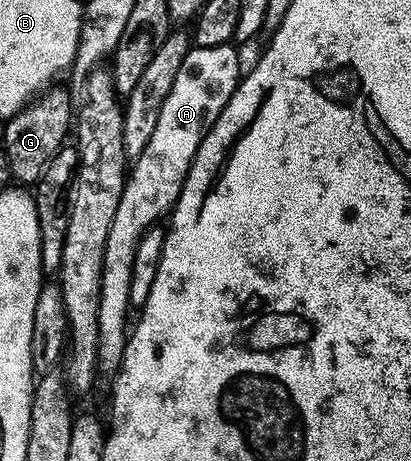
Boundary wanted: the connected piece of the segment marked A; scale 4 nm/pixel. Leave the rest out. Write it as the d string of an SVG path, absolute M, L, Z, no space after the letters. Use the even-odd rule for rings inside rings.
M232 43L213 47L193 46L189 49L182 61L182 69L178 69L178 77L174 77L170 94L162 105L158 126L154 128L150 142L127 172L122 201L118 201L118 213L114 213L110 237L106 237L106 257L98 309L98 367L101 372L119 371L124 347L128 343L130 281L138 241L148 232L148 228L157 226L176 206L190 165L198 153L198 145L230 101L236 91L236 84L242 78L240 55L235 49L237 50Z

